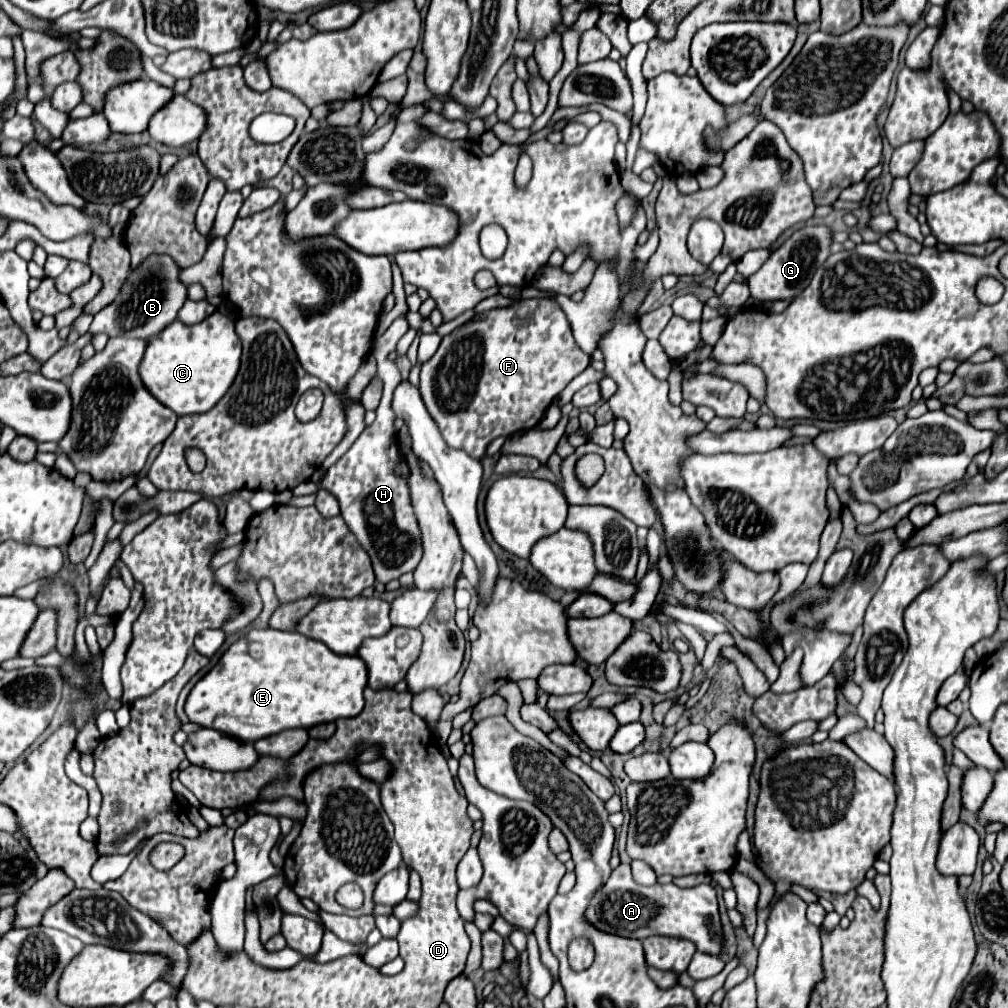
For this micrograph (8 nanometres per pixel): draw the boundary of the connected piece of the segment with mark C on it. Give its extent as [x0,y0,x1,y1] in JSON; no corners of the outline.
[139,310,241,416]

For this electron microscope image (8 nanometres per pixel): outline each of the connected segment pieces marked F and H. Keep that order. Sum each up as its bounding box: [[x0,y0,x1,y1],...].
[[419,298,591,458],[321,316,421,584]]

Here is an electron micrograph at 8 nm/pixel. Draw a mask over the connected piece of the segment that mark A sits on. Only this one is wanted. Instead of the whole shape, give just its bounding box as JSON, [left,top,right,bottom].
[585,864,723,954]

